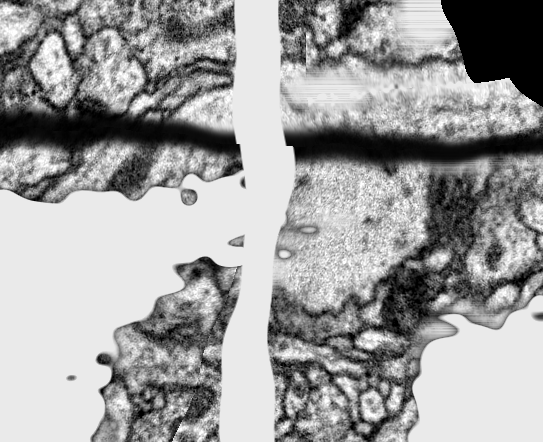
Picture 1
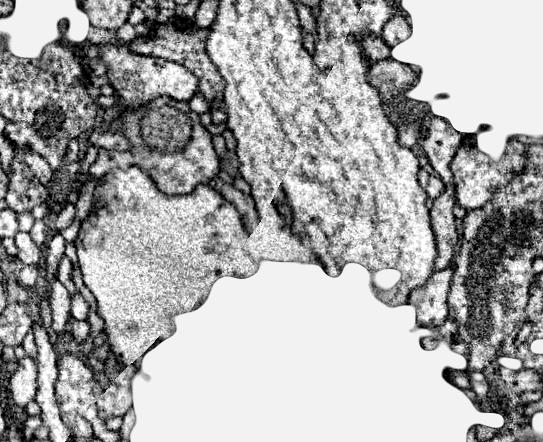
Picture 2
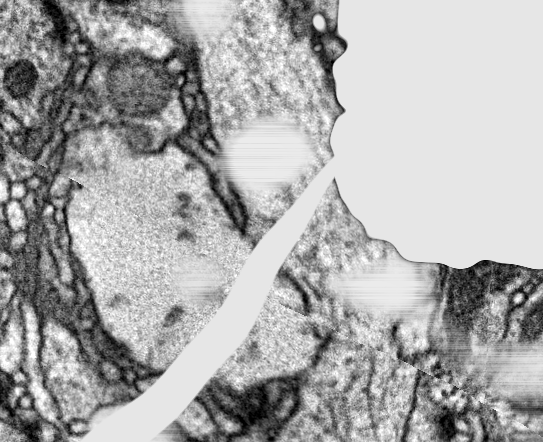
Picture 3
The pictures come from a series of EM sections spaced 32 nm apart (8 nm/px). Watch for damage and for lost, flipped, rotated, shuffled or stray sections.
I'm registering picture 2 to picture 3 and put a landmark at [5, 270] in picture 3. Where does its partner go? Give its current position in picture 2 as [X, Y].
[19, 304]

